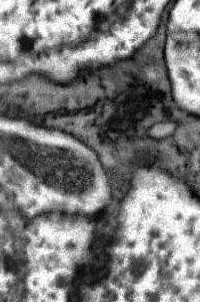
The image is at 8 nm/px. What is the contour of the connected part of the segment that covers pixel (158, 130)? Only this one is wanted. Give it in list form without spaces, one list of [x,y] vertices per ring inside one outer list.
[[[168,119],[168,121],[162,121],[162,123],[152,125],[150,131],[148,131],[148,135],[154,137],[154,139],[164,139],[164,137],[170,137],[176,131],[176,127],[178,127],[178,123]]]

